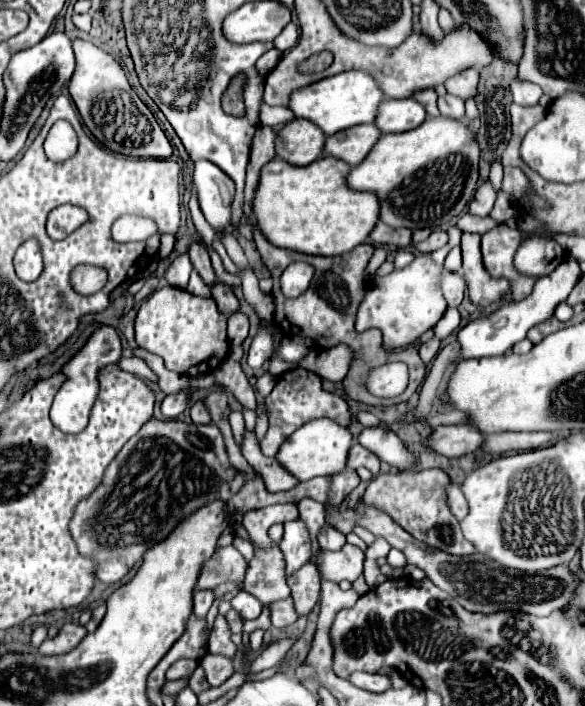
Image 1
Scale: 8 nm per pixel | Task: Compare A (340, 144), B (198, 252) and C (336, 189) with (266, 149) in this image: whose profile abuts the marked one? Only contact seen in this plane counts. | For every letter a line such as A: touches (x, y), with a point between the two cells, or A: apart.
A: apart
B: apart
C: touches (256, 187)

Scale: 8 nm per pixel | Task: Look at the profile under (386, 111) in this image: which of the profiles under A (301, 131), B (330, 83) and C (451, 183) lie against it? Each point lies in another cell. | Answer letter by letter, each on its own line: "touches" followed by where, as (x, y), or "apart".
A: apart
B: touches (377, 111)
C: touches (406, 130)

